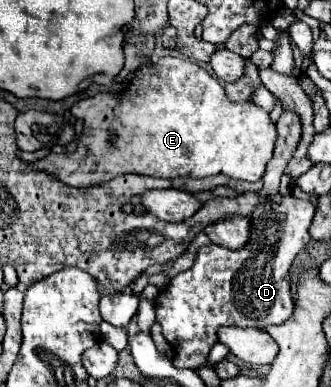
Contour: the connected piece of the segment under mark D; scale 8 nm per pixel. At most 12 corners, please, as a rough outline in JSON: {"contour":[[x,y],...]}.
{"contour":[[257,207],[251,241],[199,247],[157,297],[179,369],[219,327],[293,313],[289,267],[315,207]]}

